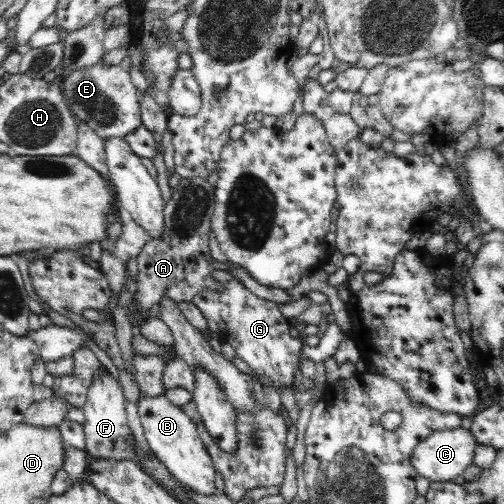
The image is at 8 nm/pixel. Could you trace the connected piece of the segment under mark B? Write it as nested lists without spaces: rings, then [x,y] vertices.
[[[165,393],[156,396],[141,396],[137,400],[138,418],[144,430],[146,440],[155,456],[170,473],[186,487],[197,494],[217,494],[214,487],[214,465],[204,447],[198,432],[198,425],[182,410],[181,406],[172,404]]]

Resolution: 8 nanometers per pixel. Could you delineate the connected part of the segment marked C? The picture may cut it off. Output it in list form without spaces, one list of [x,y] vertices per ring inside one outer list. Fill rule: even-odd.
[[[461,425],[456,428],[445,428],[441,431],[433,432],[426,440],[418,444],[412,456],[414,469],[433,482],[448,482],[452,478],[463,474],[466,467],[473,464],[475,451],[478,447],[476,435],[470,429]]]

